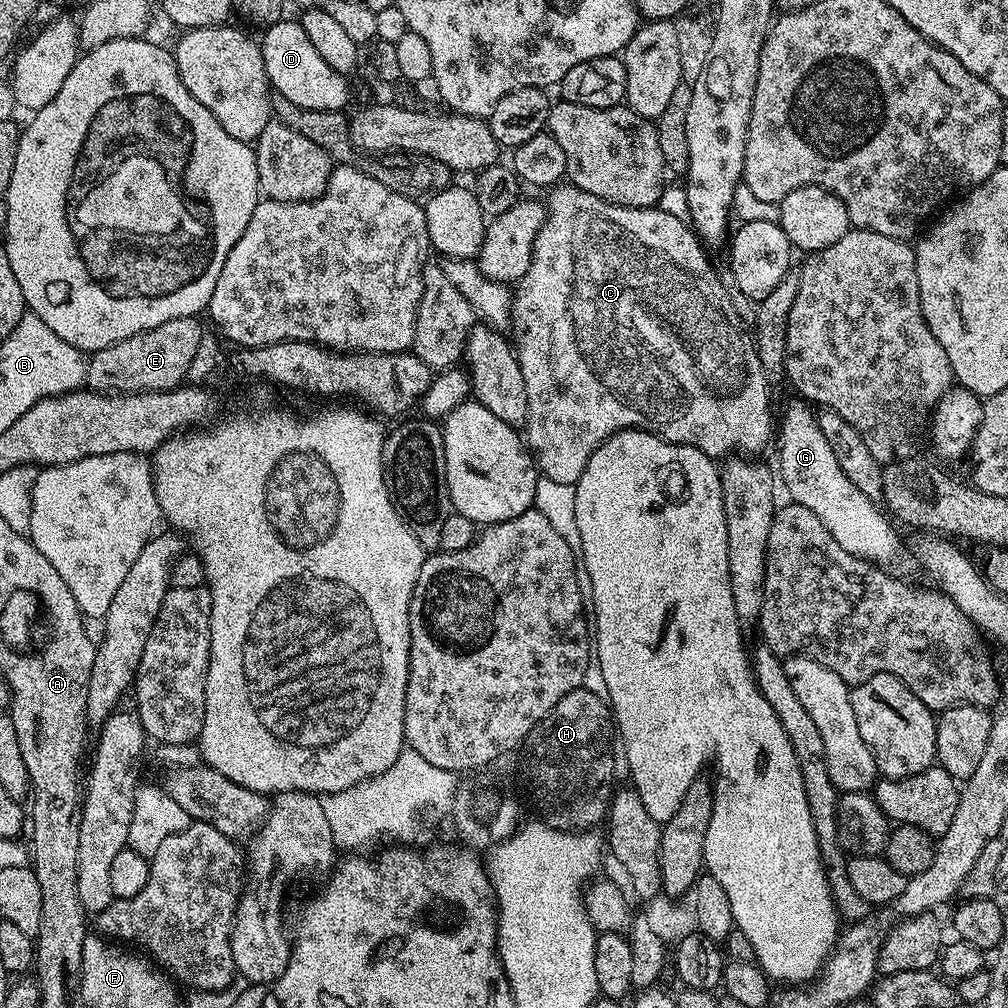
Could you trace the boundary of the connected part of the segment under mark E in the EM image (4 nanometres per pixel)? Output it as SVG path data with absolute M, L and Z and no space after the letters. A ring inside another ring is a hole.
M196 316L174 318L170 322L162 322L162 326L154 326L130 338L122 338L122 342L114 342L114 346L106 346L102 350L91 353L86 377L87 387L101 394L171 392L173 388L181 387L188 377L190 362L194 362L194 354L198 354L198 342L202 342L206 331L205 325L200 325L198 321Z

